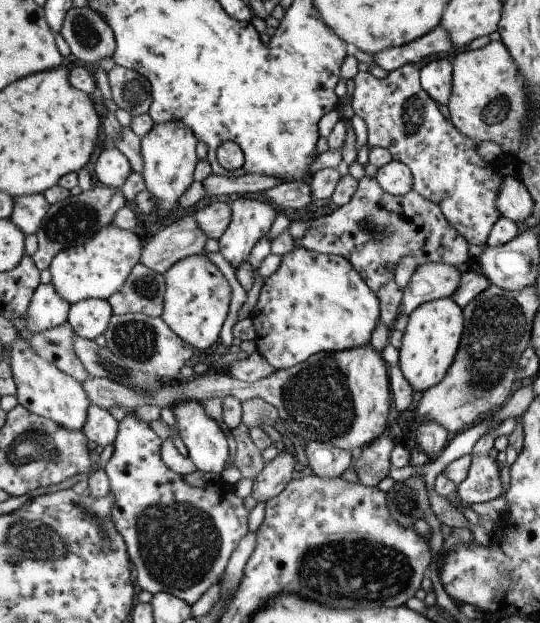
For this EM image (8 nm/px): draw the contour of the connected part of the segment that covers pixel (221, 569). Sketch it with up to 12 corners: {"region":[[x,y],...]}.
{"region":[[128,411],[104,469],[142,590],[190,606],[249,533]]}

